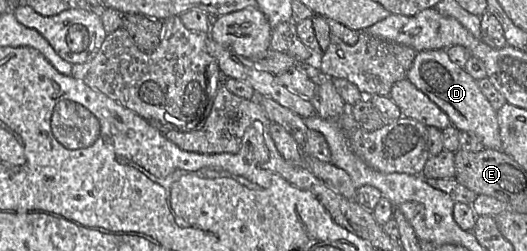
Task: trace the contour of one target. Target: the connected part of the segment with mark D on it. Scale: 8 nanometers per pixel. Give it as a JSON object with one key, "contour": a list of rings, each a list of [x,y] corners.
{"contour":[[[446,50],[418,52],[406,79],[448,115],[452,126],[477,136],[484,148],[502,150],[497,111],[480,91],[478,81],[452,62]]]}

